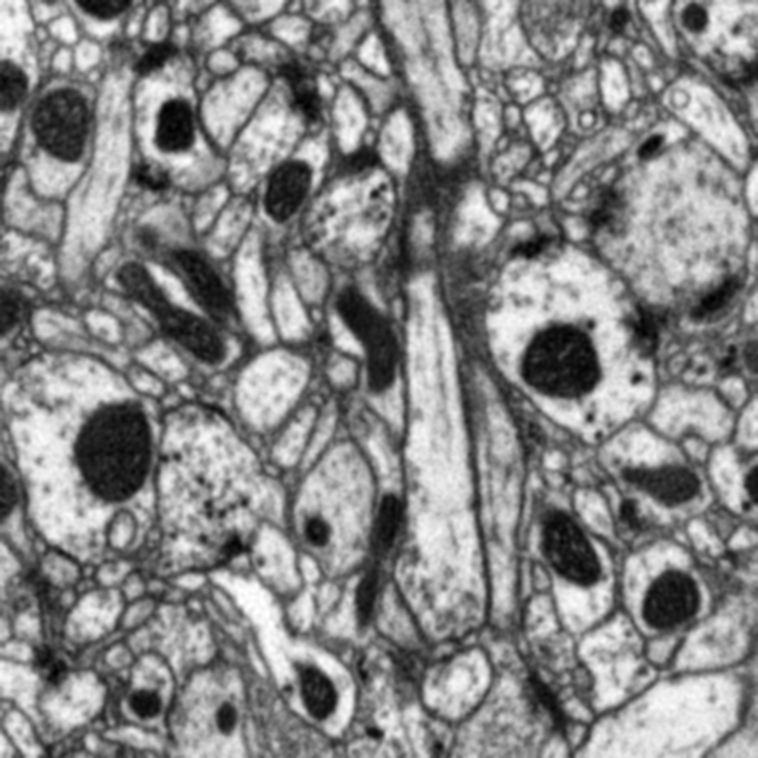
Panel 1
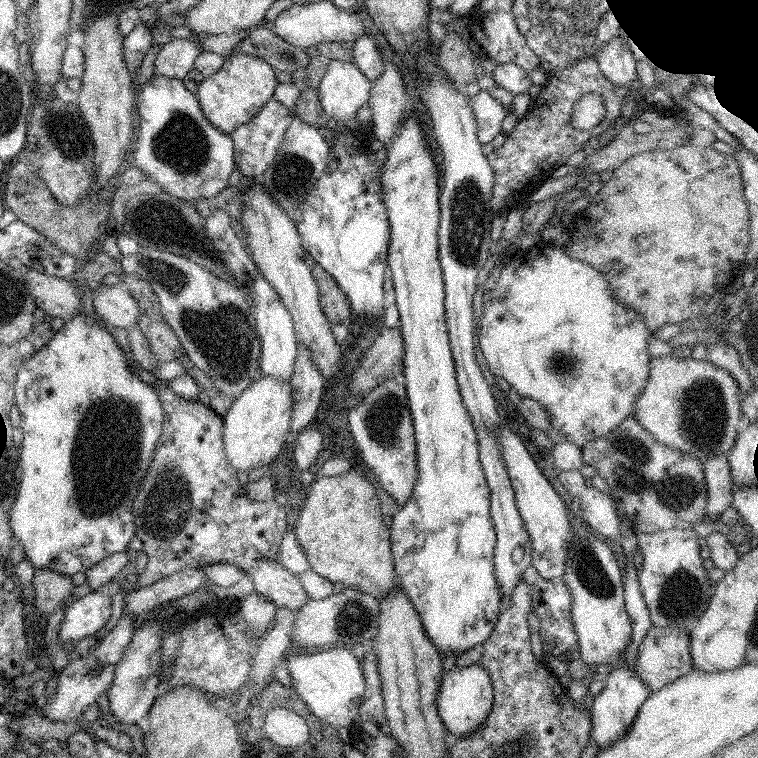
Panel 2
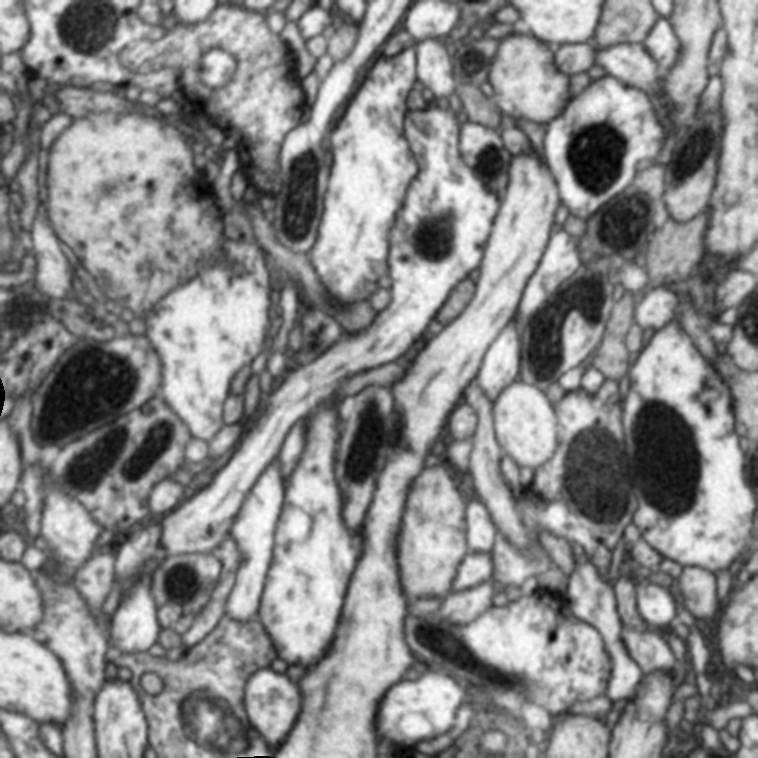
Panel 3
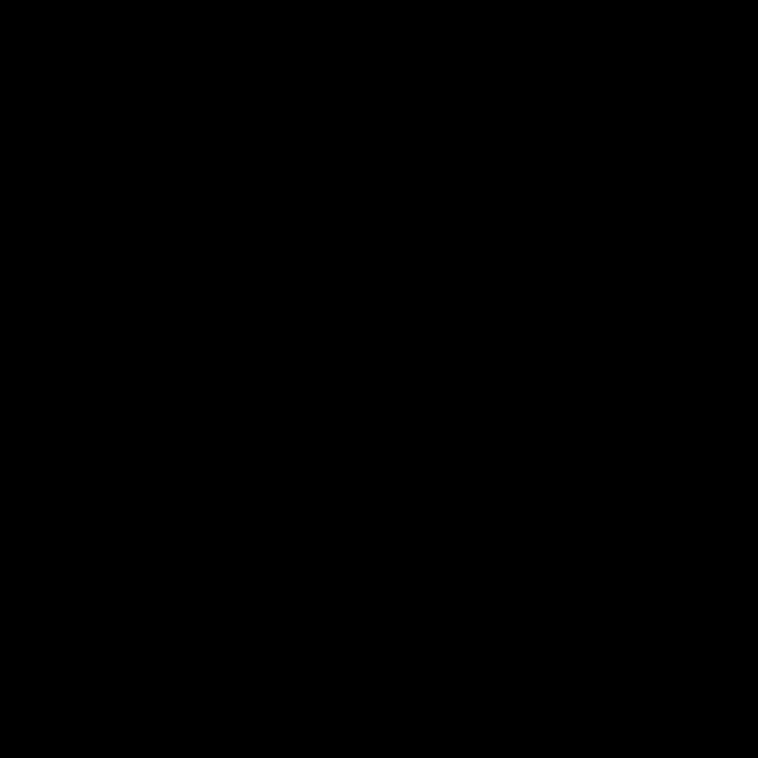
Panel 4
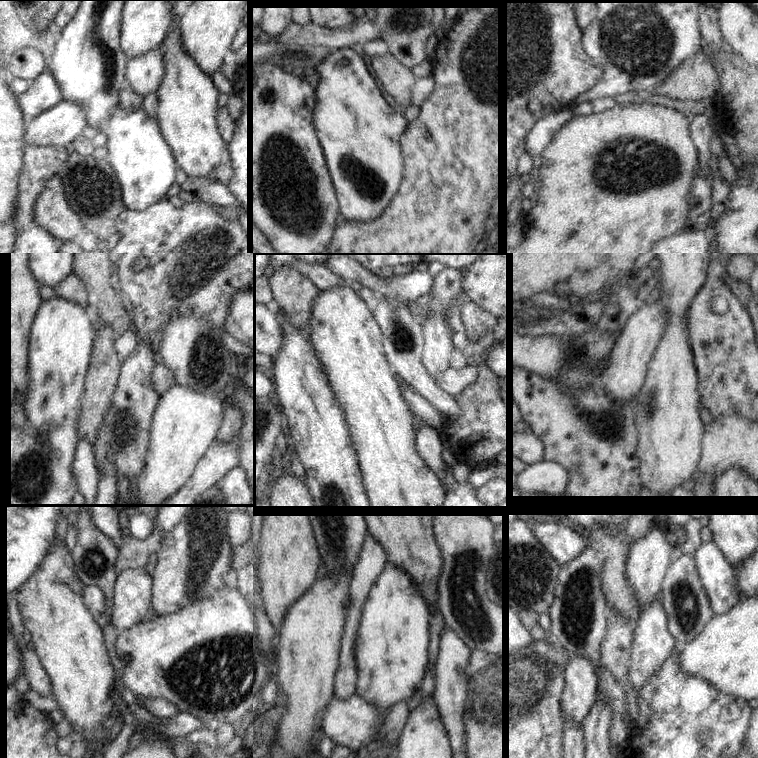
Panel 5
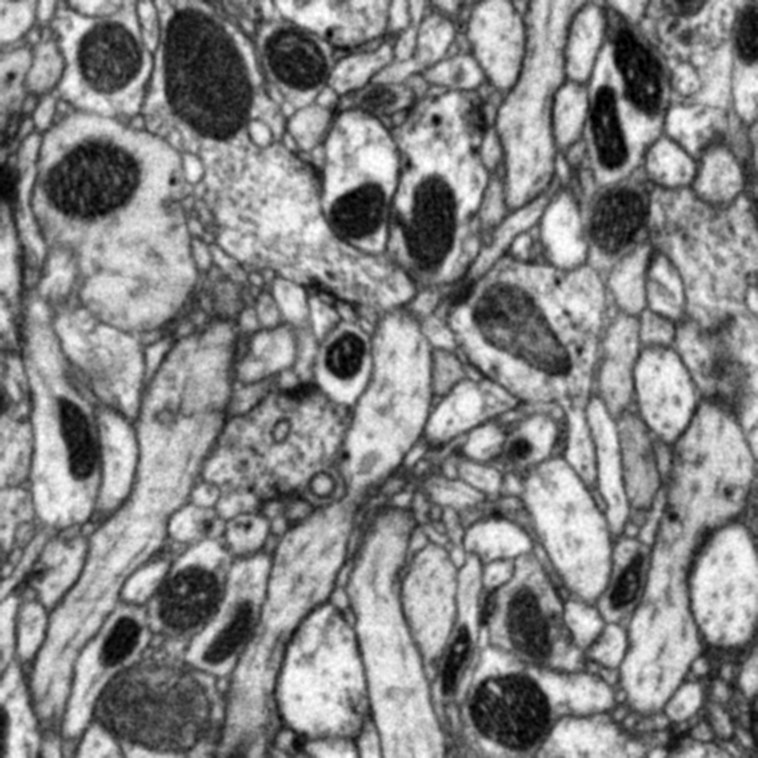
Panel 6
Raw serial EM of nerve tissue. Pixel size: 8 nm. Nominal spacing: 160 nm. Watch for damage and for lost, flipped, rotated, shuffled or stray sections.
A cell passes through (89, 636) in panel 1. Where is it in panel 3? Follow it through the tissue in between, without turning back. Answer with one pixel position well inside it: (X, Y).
(656, 607)

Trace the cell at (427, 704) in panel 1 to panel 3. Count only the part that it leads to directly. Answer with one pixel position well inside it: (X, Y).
(273, 701)

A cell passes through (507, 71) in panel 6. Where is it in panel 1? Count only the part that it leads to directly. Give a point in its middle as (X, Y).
(223, 108)

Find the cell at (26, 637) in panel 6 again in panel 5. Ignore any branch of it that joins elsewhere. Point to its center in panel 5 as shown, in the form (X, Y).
(650, 644)

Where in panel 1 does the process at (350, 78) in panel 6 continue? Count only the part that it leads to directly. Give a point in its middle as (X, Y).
(295, 31)

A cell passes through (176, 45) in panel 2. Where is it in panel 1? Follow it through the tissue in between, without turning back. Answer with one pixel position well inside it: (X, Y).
(216, 25)

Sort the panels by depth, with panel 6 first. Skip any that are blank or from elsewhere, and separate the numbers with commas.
6, 5, 3, 2, 1

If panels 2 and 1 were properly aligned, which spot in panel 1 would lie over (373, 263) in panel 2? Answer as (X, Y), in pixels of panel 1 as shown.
(371, 258)

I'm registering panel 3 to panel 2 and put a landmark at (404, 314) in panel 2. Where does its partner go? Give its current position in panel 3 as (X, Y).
(361, 303)

